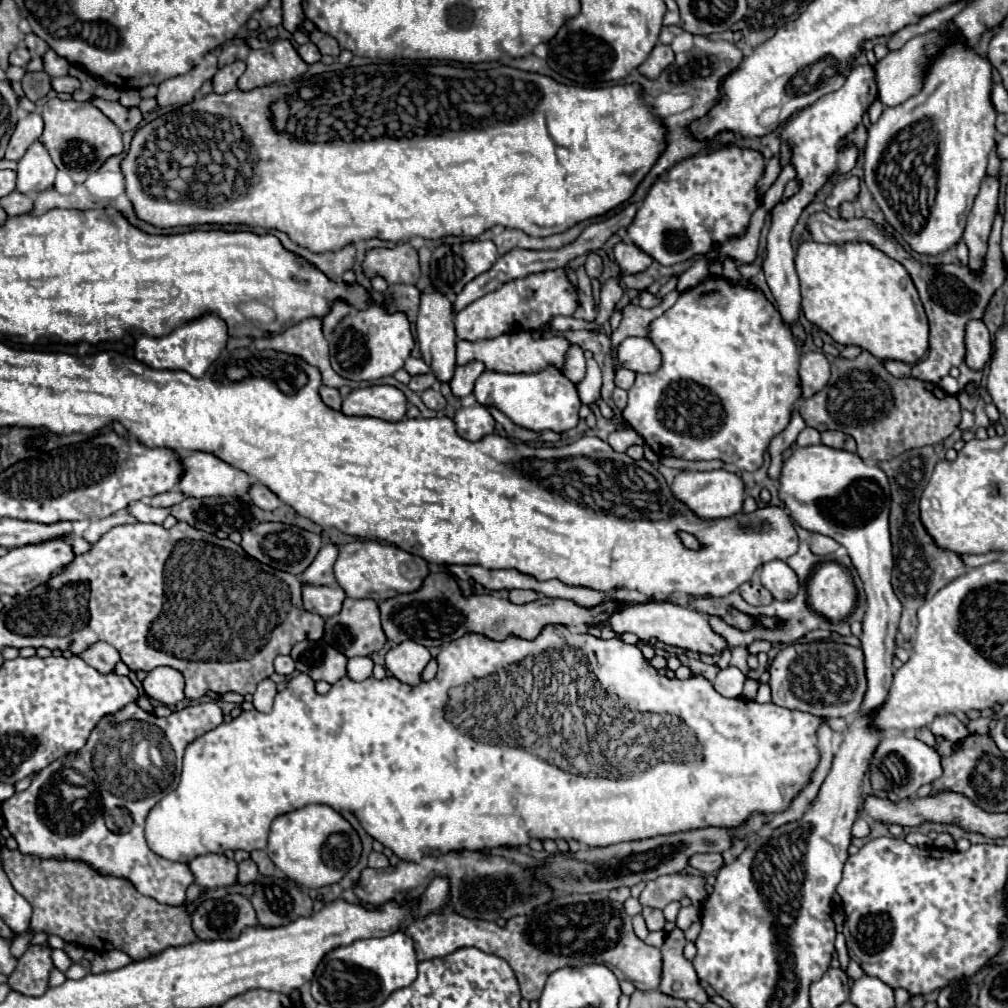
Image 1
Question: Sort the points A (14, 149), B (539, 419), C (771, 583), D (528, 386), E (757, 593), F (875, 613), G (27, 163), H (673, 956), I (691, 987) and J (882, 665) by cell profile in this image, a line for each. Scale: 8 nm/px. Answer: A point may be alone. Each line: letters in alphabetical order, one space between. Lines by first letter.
A
B D
C
E
F J
G
H I

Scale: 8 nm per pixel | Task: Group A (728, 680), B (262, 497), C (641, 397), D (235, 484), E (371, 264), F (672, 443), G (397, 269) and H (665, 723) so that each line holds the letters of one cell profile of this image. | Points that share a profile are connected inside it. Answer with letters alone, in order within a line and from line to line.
A
B
C F
D
E G
H

